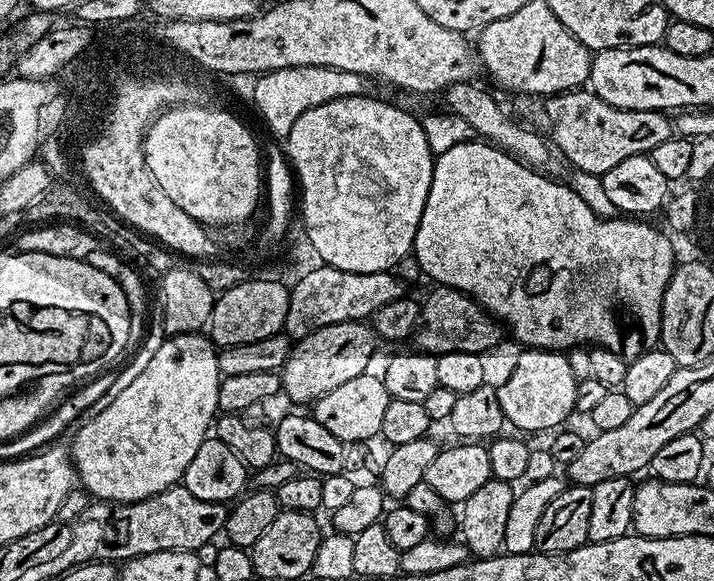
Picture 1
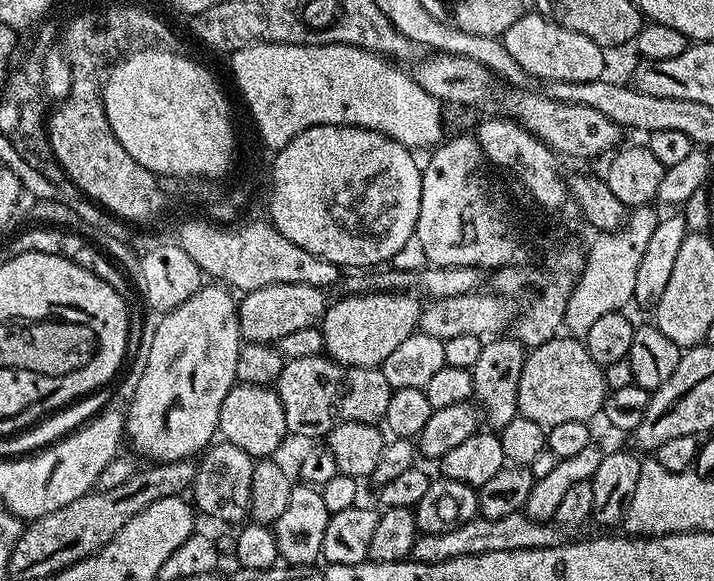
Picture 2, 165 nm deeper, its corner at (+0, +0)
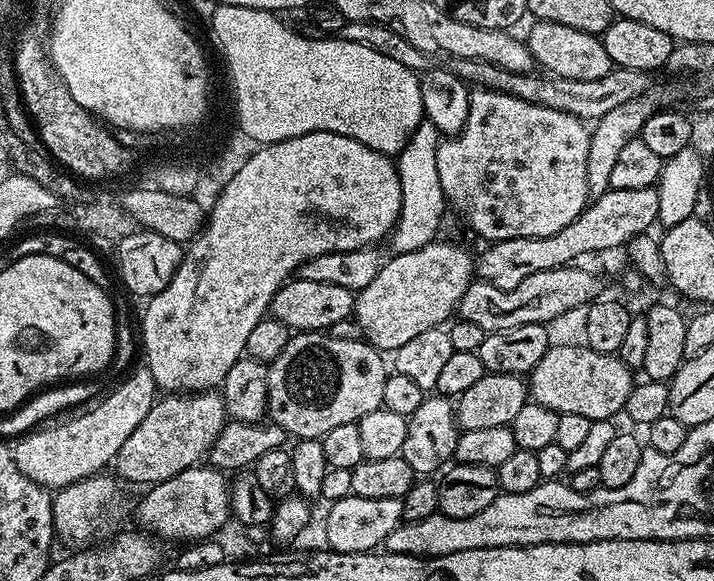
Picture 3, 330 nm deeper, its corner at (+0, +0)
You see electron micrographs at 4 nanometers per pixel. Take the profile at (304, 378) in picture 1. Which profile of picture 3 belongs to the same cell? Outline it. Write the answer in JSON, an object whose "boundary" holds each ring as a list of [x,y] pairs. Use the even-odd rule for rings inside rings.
{"boundary":[[[443,238],[413,253],[395,254],[391,259],[381,263],[370,286],[356,293],[354,309],[361,337],[384,354],[395,352],[398,346],[426,330],[447,325],[474,279],[474,256],[462,245],[447,244]]]}

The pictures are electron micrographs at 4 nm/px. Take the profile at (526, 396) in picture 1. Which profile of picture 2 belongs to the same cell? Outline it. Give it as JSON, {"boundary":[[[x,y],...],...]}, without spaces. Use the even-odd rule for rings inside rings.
{"boundary":[[[562,334],[525,355],[517,411],[546,430],[559,423],[587,423],[603,411],[607,393],[603,367],[594,362],[581,339]]]}

